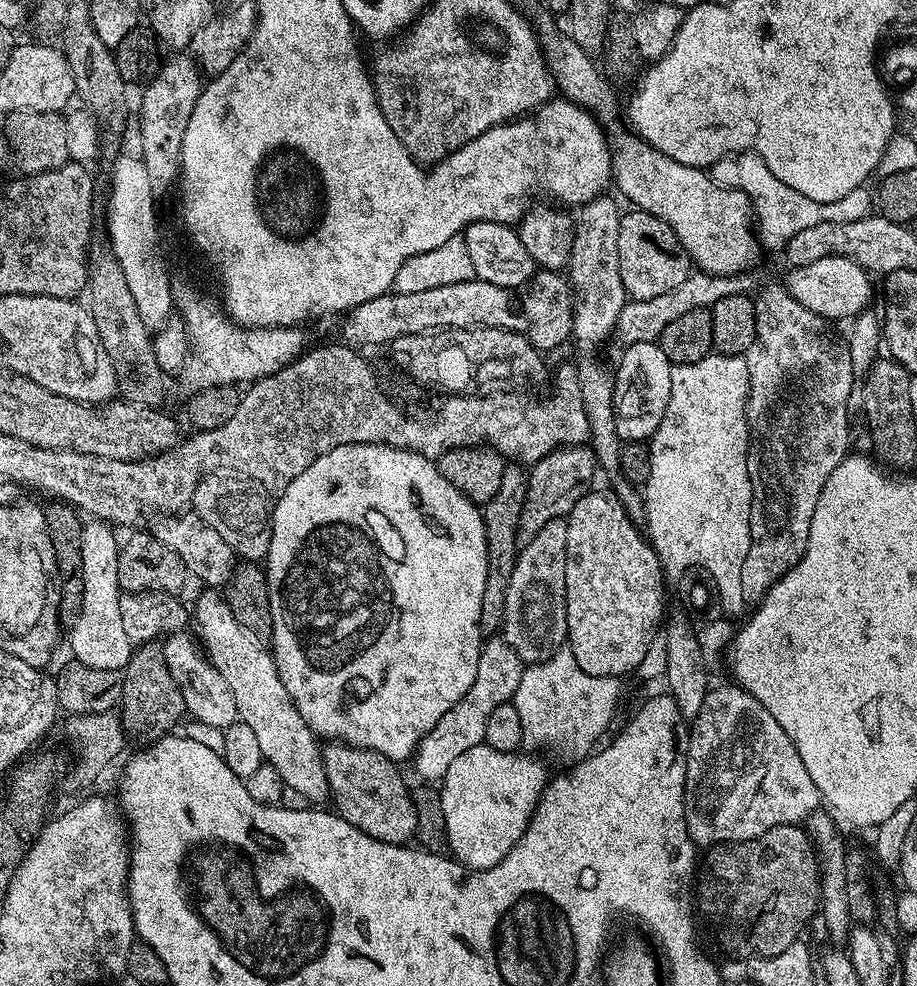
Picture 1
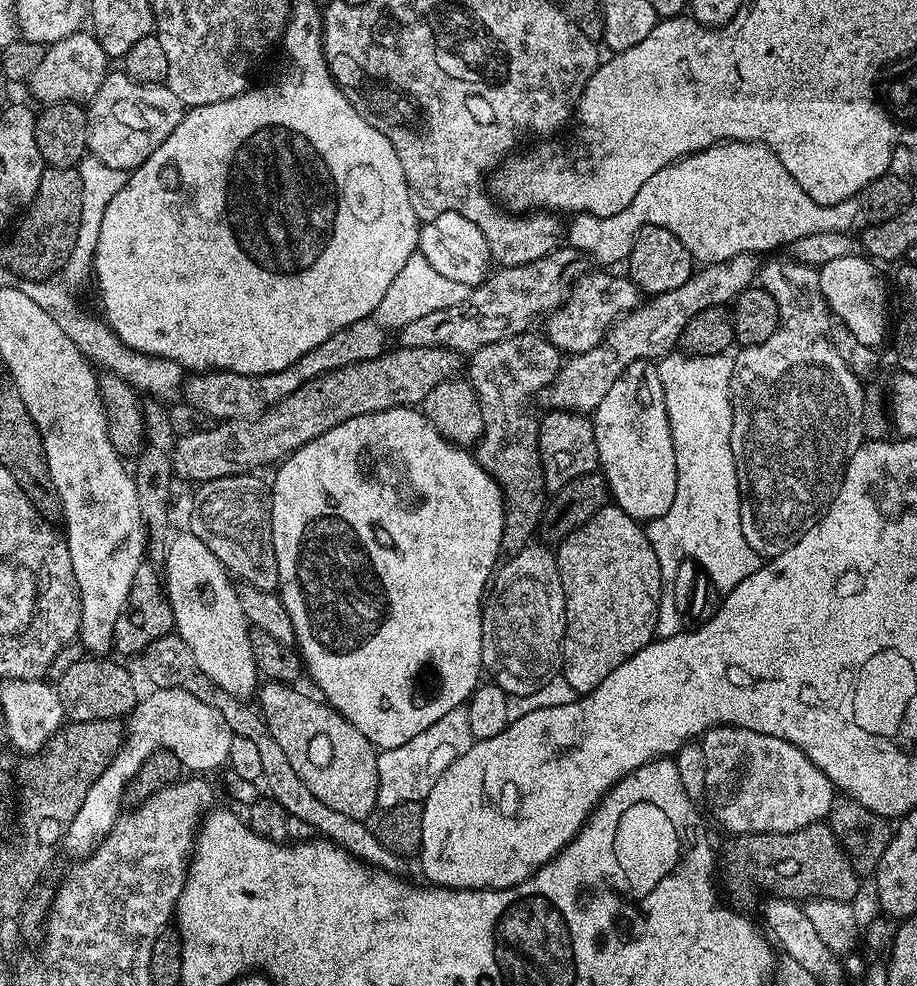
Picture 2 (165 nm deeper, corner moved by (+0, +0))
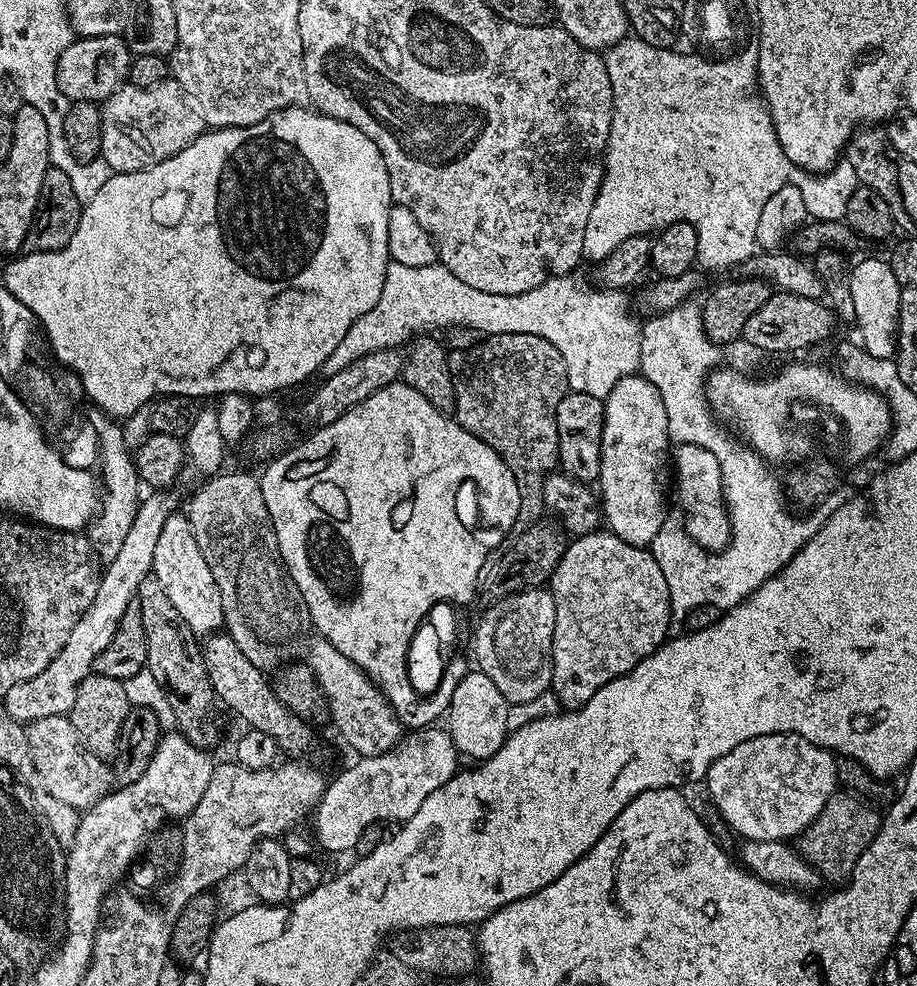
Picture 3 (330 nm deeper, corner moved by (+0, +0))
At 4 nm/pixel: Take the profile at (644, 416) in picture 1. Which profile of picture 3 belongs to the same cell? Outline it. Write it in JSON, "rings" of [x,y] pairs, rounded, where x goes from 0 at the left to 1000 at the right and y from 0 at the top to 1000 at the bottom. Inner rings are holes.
{"rings":[[[697,379],[679,381],[679,383],[677,383],[677,385],[674,387],[674,391],[670,391],[670,396],[665,396],[665,400],[659,406],[659,431],[656,432],[656,473],[654,474],[654,486],[652,488],[652,503],[656,508],[656,523],[661,528],[661,531],[663,527],[662,534],[671,542],[671,544],[678,546],[683,550],[687,550],[691,554],[701,556],[710,553],[712,546],[714,546],[716,542],[726,533],[724,518],[726,518],[728,515],[728,503],[731,507],[731,447],[728,445],[728,429],[726,428],[726,412],[722,412],[722,400],[718,400],[715,392],[713,392],[703,381]]]}

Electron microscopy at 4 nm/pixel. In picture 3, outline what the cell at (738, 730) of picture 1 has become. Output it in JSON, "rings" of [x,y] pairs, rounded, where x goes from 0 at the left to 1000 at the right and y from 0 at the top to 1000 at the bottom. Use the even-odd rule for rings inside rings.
{"rings":[[[865,742],[835,744],[831,748],[818,748],[809,757],[800,757],[796,765],[787,765],[774,777],[770,788],[772,807],[785,828],[811,852],[863,853],[871,849],[892,830],[903,810],[914,802],[912,793],[913,768],[899,759],[879,753]]]}

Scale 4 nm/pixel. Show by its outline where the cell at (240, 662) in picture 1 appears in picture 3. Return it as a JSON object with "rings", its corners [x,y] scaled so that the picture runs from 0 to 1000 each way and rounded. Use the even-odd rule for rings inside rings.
{"rings":[[[191,521],[184,524],[177,534],[177,542],[168,555],[165,583],[174,587],[177,598],[181,598],[181,606],[185,606],[190,619],[194,619],[196,626],[204,631],[215,646],[226,647],[244,637],[242,602],[238,602],[238,590],[233,590],[229,574],[225,574],[225,566],[220,566],[216,550],[212,550],[212,538],[204,522]]]}

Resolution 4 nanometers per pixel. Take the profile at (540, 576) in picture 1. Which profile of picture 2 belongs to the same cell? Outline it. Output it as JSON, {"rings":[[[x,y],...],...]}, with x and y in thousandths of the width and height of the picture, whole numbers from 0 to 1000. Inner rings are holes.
{"rings":[[[588,551],[574,553],[564,564],[555,564],[544,573],[526,613],[526,677],[537,685],[535,693],[555,706],[590,700],[613,673],[617,606],[606,561]]]}

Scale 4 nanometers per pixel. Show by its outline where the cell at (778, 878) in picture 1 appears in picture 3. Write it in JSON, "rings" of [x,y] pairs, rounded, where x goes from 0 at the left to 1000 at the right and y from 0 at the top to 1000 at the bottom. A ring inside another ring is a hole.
{"rings":[[[914,801],[901,813],[901,817],[883,834],[883,838],[870,849],[870,863],[882,878],[889,880],[900,894],[924,894],[936,870],[960,841],[961,825],[955,825],[948,812],[925,801]]]}

